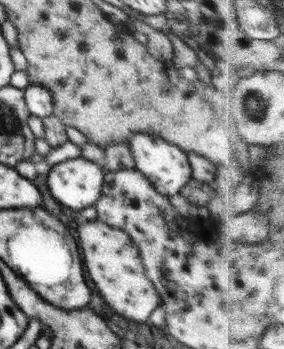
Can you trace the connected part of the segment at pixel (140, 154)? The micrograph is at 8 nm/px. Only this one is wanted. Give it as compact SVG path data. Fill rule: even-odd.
M137 132L131 135L126 143L134 158L134 168L149 179L159 194L167 198L172 197L180 193L187 182L193 178L188 153L164 138L153 136L149 132Z

